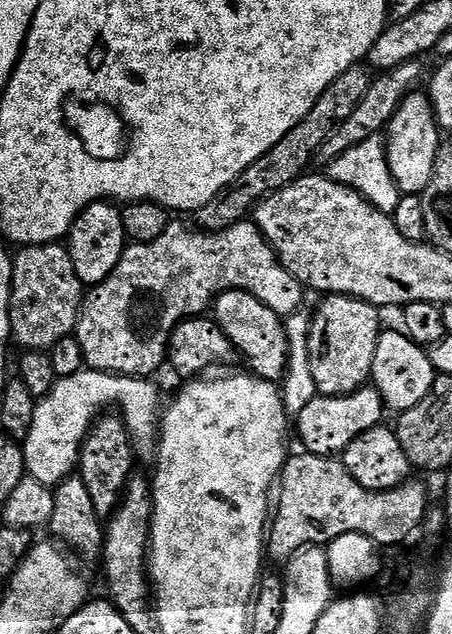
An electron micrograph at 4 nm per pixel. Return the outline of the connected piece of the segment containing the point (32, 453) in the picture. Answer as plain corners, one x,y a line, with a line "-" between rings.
86,367
77,375
58,378
47,396
38,398
33,423
21,441
27,473
42,485
52,487
72,476
79,463
79,447
91,429
92,421
104,412
103,405
116,405
120,409
116,410
127,425
127,434
134,448
140,454
150,454
157,437
157,422
161,417
159,389
153,382
151,379
124,377

